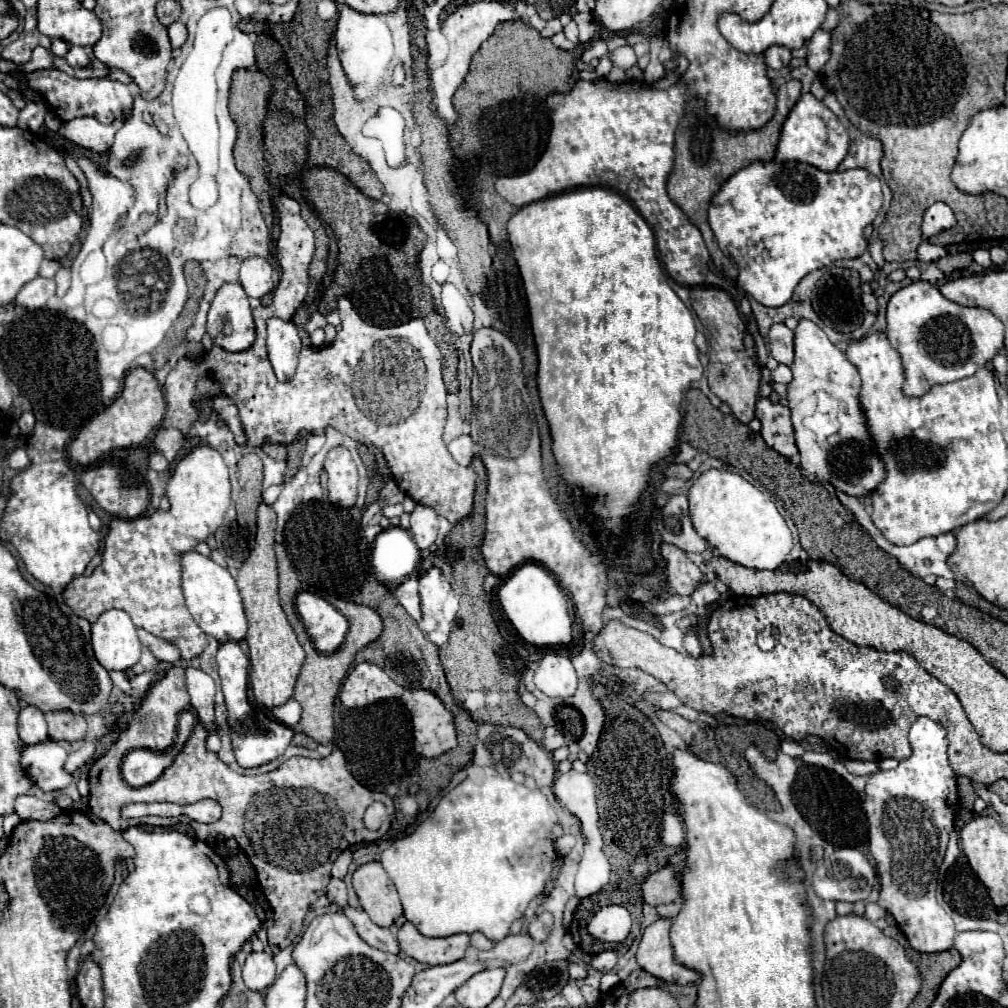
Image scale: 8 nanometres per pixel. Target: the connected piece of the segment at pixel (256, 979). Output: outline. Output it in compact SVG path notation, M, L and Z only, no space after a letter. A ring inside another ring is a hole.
M250 953L242 967L242 979L248 989L264 991L276 979L276 965L270 953Z

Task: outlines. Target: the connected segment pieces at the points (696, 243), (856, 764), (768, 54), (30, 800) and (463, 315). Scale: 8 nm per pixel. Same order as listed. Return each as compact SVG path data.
M608 79L578 81L570 93L554 93L546 99L552 111L552 133L548 147L536 167L524 175L500 177L496 181L496 191L512 205L524 207L528 203L540 201L552 193L560 193L576 187L606 187L614 189L634 203L640 215L656 233L658 257L668 271L668 275L686 287L704 285L708 275L708 251L700 229L672 203L666 193L666 179L674 165L674 133L684 115L686 103L686 83L680 81L668 89L654 89L644 81L628 81L628 89L612 85Z
M844 761L844 765L854 775L872 775L878 771L878 763L874 761Z
M772 45L764 51L764 59L766 59L766 65L772 67L772 69L782 69L790 63L790 51L786 47L780 47L780 45Z
M32 793L20 795L14 805L16 805L16 815L20 817L20 821L28 821L28 819L48 821L48 819L56 819L56 815L60 815L60 811L64 811L56 801L38 799Z
M442 285L442 307L446 315L446 325L456 335L466 335L474 331L474 315L466 297L452 285Z

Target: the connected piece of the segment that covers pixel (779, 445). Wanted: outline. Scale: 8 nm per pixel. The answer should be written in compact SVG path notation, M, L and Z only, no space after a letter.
M760 397L756 403L756 417L762 423L760 433L768 447L772 447L784 457L792 457L798 453L798 447L794 443L790 409L786 405L772 403L770 399Z

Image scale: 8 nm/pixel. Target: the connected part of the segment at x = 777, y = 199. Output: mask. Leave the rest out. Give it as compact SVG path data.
M754 161L748 167L736 171L712 197L708 223L722 253L738 261L738 289L754 297L760 305L782 307L788 303L792 291L800 279L804 279L804 275L822 267L830 267L842 259L856 259L866 251L868 243L864 239L864 227L874 221L880 207L880 181L866 169L826 173L798 161Z

